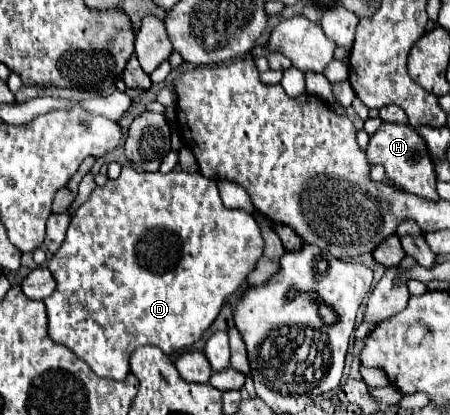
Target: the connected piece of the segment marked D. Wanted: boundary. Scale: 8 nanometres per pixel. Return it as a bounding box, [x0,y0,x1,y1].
[43,167,263,381]

